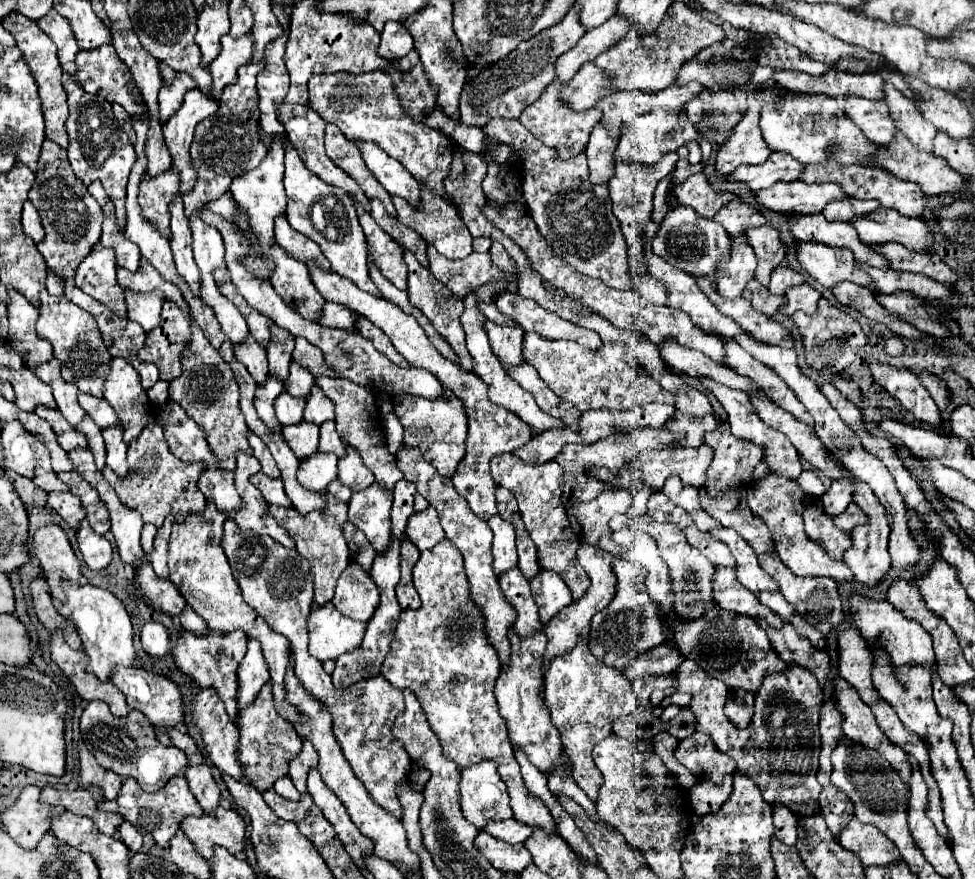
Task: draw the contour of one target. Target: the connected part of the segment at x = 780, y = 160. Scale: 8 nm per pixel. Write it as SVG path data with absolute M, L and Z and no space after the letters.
M772 152L764 164L740 166L736 172L730 174L730 178L746 182L748 188L756 192L756 190L768 188L776 182L798 180L802 172L804 172L804 166L800 166L800 162L796 162L794 158L788 158L788 154Z

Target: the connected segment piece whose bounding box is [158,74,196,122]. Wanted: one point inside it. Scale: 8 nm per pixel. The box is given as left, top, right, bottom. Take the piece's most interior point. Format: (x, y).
(170, 97)

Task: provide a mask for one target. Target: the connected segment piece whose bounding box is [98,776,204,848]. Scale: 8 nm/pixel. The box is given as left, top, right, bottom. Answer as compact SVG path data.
M128 776L124 782L122 782L122 788L116 796L116 800L100 800L98 802L98 808L100 810L106 810L106 812L114 812L114 814L120 814L124 820L128 820L140 834L152 834L152 838L156 840L156 844L160 848L168 846L172 834L178 830L178 822L184 818L184 816L200 816L204 810L200 808L200 804L196 802L196 798L190 794L188 790L188 782L182 778L182 776L174 776L166 782L164 788L160 788L158 792L144 792L138 782Z

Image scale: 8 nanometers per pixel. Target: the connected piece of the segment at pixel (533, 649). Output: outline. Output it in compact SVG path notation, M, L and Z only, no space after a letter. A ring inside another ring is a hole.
M510 628L510 644L512 654L506 664L500 668L500 676L496 680L496 700L500 706L500 714L508 722L510 742L520 742L524 750L528 750L528 758L532 758L534 766L540 766L544 774L556 766L562 742L556 726L550 722L548 706L544 704L544 676L542 676L542 662L548 638L542 630L534 632L528 638L520 638L514 628Z

